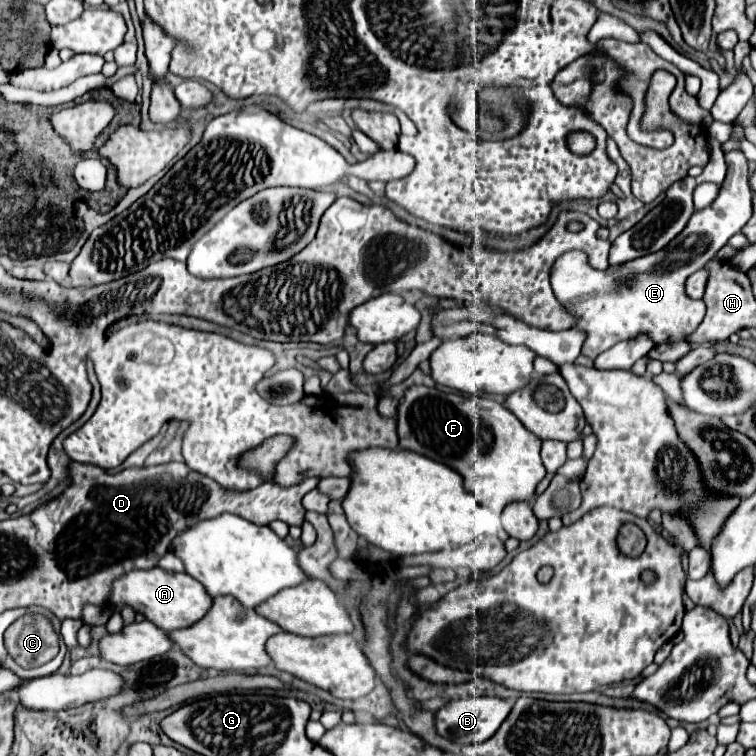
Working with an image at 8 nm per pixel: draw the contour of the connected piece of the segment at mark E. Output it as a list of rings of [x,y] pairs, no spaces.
[[[729,152],[725,154],[725,160],[727,176],[719,196],[707,208],[697,210],[685,230],[667,248],[631,260],[629,264],[611,266],[605,272],[589,266],[587,256],[581,250],[565,252],[557,258],[551,268],[551,288],[557,300],[579,318],[577,328],[587,332],[583,344],[583,354],[587,358],[595,360],[601,352],[621,340],[637,336],[637,332],[649,334],[655,344],[685,340],[685,336],[701,324],[705,304],[685,296],[685,280],[693,272],[701,270],[733,234],[741,232],[743,224],[751,216],[747,158],[741,152]]]

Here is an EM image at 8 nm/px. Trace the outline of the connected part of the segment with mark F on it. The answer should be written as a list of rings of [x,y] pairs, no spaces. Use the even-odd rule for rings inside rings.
[[[411,386],[397,406],[397,434],[399,448],[447,464],[463,476],[465,488],[479,504],[495,512],[501,512],[509,502],[533,500],[537,484],[547,474],[539,456],[541,440],[505,406],[487,398]]]

